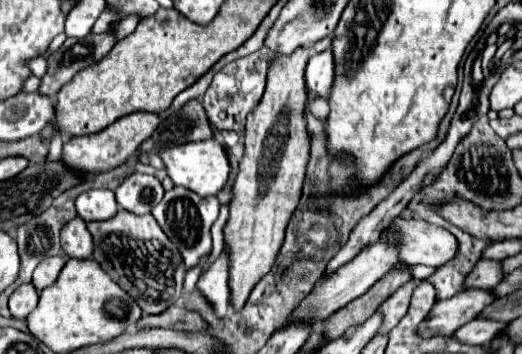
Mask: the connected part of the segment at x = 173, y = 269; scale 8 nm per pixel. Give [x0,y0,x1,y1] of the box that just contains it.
[88,208,184,314]

